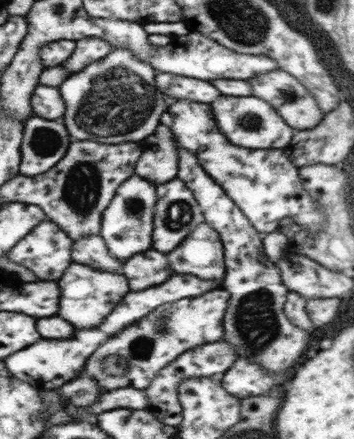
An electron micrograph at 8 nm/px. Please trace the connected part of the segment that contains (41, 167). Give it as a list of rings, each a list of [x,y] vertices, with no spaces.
[[[32,114],[24,128],[19,173],[26,177],[46,173],[66,155],[71,142],[62,121],[48,121]]]

